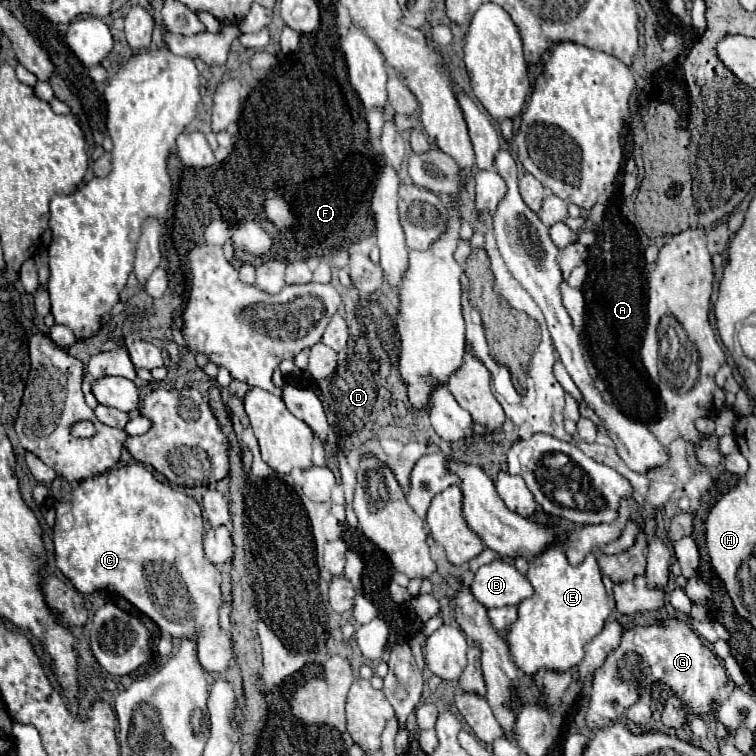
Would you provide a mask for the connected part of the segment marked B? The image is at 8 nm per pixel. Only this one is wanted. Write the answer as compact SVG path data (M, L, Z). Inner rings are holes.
M491 561L489 565L483 565L475 573L471 591L487 609L519 605L523 599L533 595L533 587L527 577L507 561Z

